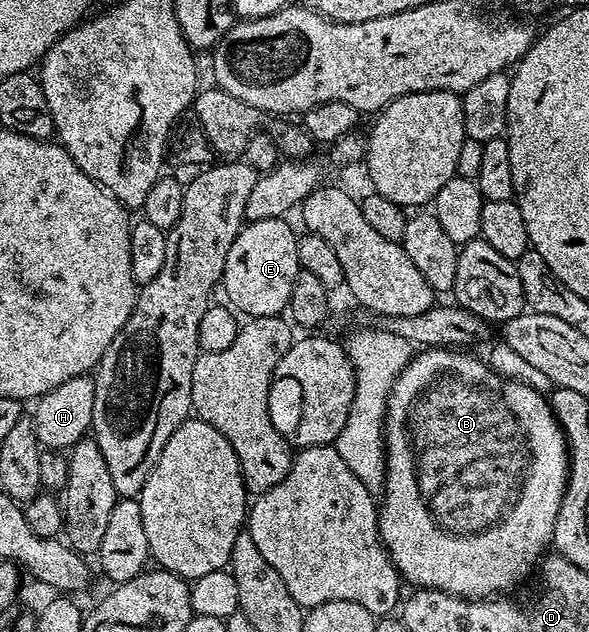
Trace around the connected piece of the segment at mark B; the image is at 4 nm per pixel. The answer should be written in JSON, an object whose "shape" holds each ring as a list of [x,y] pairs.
{"shape":[[[461,348],[422,349],[414,353],[393,381],[385,405],[385,488],[379,502],[377,523],[385,553],[392,560],[398,575],[408,585],[410,582],[410,587],[442,590],[457,598],[484,600],[512,591],[509,590],[512,586],[519,585],[532,570],[534,573],[535,567],[550,549],[555,520],[559,516],[565,485],[569,482],[569,444],[544,393],[541,395],[535,387],[525,382],[516,382],[513,378],[496,374],[487,363],[480,362],[469,353],[473,352]]]}

